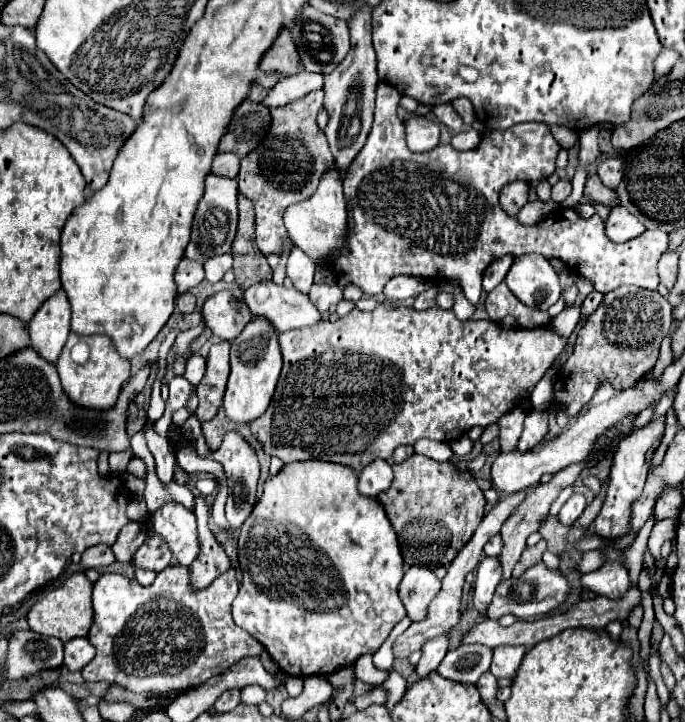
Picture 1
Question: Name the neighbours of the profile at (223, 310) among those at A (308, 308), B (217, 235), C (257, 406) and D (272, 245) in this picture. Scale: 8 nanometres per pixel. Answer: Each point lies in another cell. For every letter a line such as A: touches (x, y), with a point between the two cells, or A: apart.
A: touches (247, 304)
B: apart
C: touches (242, 329)
D: apart

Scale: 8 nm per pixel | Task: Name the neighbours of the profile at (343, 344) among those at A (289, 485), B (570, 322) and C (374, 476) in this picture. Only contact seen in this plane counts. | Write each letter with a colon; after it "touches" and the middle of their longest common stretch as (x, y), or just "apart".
A: touches (327, 461)
B: touches (557, 332)
C: touches (371, 462)

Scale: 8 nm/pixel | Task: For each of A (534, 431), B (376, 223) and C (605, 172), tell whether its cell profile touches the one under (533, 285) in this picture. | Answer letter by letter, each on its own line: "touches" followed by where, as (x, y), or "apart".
A: apart
B: touches (535, 253)
C: apart

